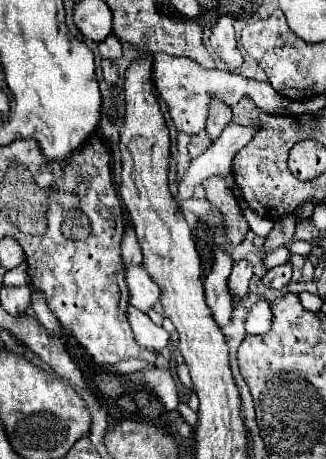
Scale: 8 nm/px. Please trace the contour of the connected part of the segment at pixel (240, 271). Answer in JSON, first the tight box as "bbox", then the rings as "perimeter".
{"bbox":[228,261,252,299],"perimeter":[[[238,261],[234,263],[232,267],[232,273],[230,273],[230,279],[228,279],[228,287],[230,291],[244,299],[246,293],[248,293],[248,283],[252,279],[252,263],[250,261]]]}

